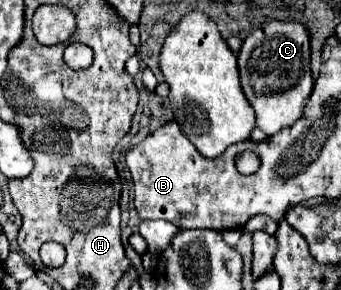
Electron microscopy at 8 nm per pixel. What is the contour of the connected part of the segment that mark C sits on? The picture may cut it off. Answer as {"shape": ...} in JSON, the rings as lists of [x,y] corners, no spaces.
{"shape":[[[271,19],[257,27],[241,45],[237,55],[241,87],[255,111],[255,125],[267,135],[291,127],[303,113],[313,89],[311,75],[311,33],[303,23]]]}

